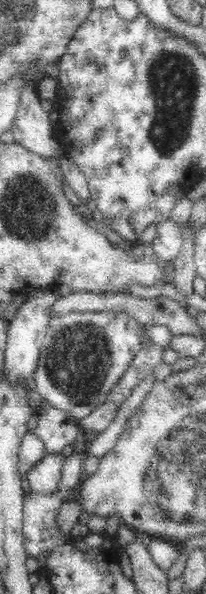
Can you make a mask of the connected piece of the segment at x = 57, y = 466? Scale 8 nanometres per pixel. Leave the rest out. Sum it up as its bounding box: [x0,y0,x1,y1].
[27,453,66,494]

